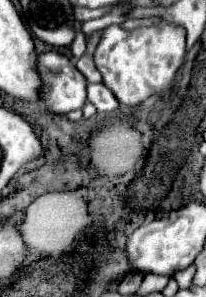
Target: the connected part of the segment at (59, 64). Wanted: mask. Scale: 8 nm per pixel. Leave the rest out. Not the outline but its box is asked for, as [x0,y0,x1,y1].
[37,50,87,114]

